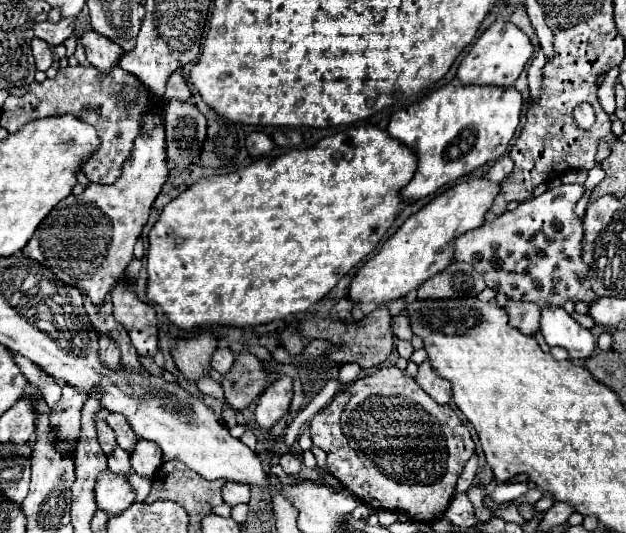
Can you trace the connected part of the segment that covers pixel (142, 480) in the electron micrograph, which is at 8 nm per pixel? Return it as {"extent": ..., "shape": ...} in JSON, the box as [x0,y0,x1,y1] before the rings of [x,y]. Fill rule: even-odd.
{"extent":[129,473,151,501],"shape":[[[131,473],[129,481],[131,481],[133,489],[137,491],[137,501],[145,501],[149,491],[151,491],[151,477],[143,477],[139,473]]]}

